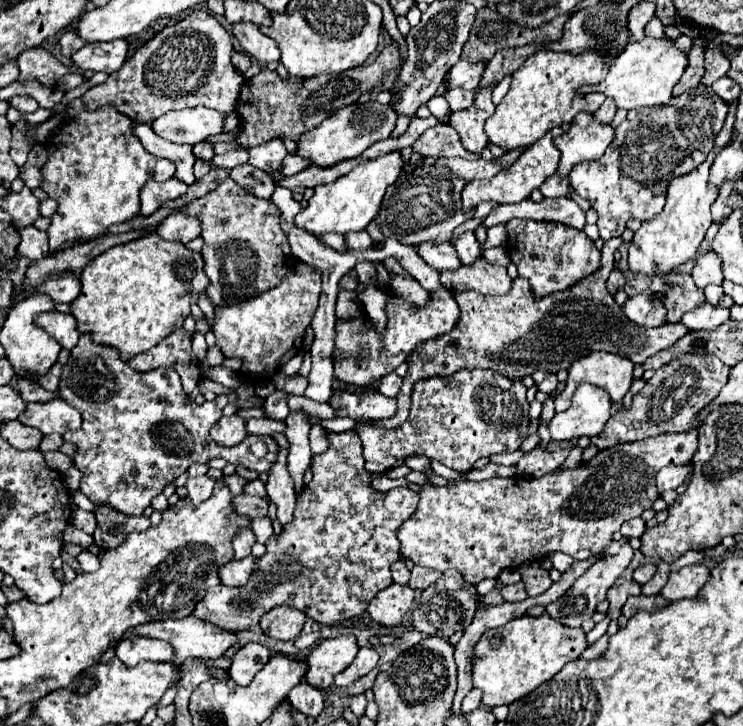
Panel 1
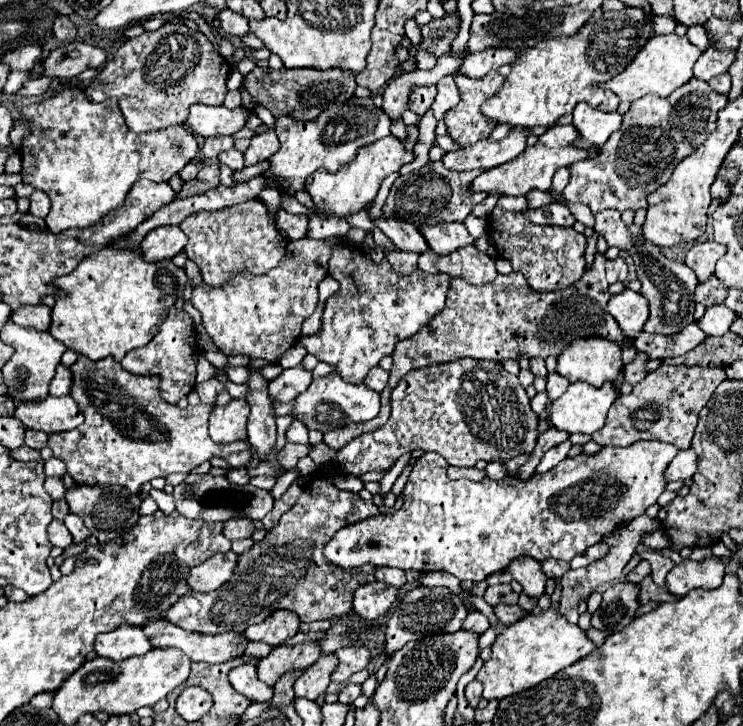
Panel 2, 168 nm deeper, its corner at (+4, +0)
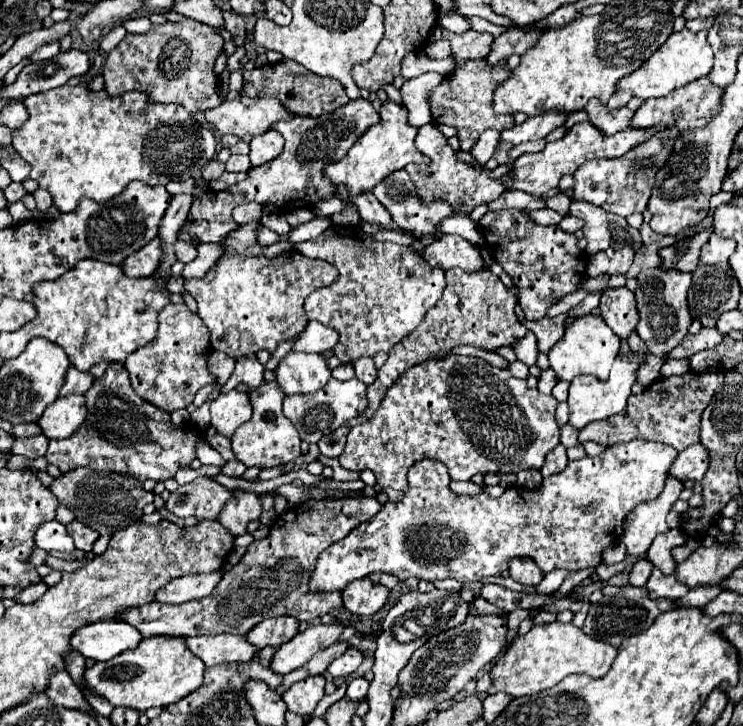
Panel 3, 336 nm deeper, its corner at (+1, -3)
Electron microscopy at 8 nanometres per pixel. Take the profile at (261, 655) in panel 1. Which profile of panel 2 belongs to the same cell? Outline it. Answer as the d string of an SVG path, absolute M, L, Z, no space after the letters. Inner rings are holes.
M242 664L234 668L230 674L230 684L234 686L236 692L244 694L252 702L268 702L274 694L272 688L268 688L264 682L256 678L256 666L254 664Z

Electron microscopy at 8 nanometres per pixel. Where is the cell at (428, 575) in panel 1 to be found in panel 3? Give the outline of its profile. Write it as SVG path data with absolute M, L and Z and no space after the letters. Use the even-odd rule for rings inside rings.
M613 543L603 551L603 563L619 563L623 561L625 555L627 555L627 549L623 547L623 543Z

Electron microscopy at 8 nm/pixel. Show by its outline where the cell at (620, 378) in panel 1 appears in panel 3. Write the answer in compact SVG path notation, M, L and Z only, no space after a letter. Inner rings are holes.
M585 315L565 325L565 335L547 353L551 369L558 379L571 382L577 375L595 375L597 379L607 379L611 365L619 353L619 337L607 327L599 315Z

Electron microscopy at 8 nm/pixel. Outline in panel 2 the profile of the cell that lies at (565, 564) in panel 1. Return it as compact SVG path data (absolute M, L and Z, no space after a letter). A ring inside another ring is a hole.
M556 578L555 583L556 588L551 595L550 608L538 616L528 614L526 618L522 618L514 624L502 624L498 620L498 616L494 614L494 608L488 606L482 596L474 596L474 606L490 620L490 626L500 632L492 644L490 658L484 662L482 670L476 676L476 680L482 682L482 686L484 686L482 698L502 700L506 696L532 688L532 686L540 684L542 680L554 676L556 672L568 668L582 656L588 656L594 650L594 644L586 636L586 632L582 632L576 624L570 624L564 616L556 614L558 598L561 598L561 579Z

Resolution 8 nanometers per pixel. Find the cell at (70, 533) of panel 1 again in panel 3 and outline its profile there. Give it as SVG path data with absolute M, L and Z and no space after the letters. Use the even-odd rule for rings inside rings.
M59 521L43 523L35 533L35 545L45 551L61 551L61 553L75 551L73 539L67 535L65 525L61 525Z

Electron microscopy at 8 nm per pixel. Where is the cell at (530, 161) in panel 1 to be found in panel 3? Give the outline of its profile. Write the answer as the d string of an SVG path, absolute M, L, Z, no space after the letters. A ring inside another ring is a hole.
M581 121L577 125L573 125L573 129L569 129L569 133L553 143L547 143L543 151L539 153L531 153L531 155L521 155L515 163L513 163L513 175L511 177L503 177L503 183L509 189L519 189L525 193L531 193L533 197L543 197L549 189L555 189L561 181L563 175L573 175L577 167L581 167L585 161L589 159L607 159L607 157L619 157L625 155L627 151L631 151L631 147L637 147L639 143L647 141L651 135L655 135L655 127L649 129L635 129L635 127L627 127L615 135L603 135L593 123L589 121Z

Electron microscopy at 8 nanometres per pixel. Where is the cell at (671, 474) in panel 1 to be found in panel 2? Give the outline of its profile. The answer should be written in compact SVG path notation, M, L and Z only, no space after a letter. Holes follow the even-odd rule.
M680 450L676 454L676 458L668 464L666 472L664 472L664 478L666 482L686 482L694 476L696 472L696 454L692 450Z

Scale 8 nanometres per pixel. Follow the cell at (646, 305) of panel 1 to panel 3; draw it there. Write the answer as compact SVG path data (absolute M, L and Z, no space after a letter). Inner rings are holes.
M627 287L607 289L601 293L599 311L605 323L611 327L615 335L619 335L623 341L627 341L629 333L635 331L639 315L635 307L635 297Z

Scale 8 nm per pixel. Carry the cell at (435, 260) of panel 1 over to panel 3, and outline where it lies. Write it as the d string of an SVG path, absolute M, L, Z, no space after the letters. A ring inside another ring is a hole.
M363 191L363 195L355 195L355 199L351 199L351 201L359 209L359 215L361 215L363 221L381 225L385 229L393 229L393 231L397 231L397 233L403 235L403 231L399 227L395 227L389 211L375 199L375 195L371 191Z

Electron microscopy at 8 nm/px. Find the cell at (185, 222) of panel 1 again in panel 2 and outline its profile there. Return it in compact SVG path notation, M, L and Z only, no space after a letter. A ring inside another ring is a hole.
M180 226L154 228L142 240L140 248L144 252L144 260L154 262L154 260L164 260L164 258L174 258L180 250L184 250L186 242L188 242L188 236L184 236Z

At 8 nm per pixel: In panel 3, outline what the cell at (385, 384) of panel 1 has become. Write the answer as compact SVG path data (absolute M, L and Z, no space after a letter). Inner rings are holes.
M359 357L353 367L355 367L357 379L363 381L365 385L369 385L371 381L377 379L377 367L375 367L375 363L373 363L371 357Z

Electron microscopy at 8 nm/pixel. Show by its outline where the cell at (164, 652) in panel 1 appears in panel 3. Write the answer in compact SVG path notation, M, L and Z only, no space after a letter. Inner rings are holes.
M105 619L79 627L79 631L71 635L71 647L93 661L109 661L115 655L137 647L141 639L143 635L139 635L129 623Z

